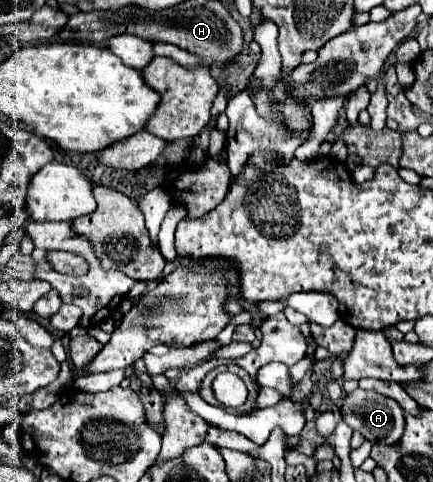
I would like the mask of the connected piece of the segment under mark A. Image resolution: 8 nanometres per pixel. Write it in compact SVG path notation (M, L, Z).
M356 390L350 396L346 396L342 400L340 412L344 416L344 420L350 424L352 430L358 430L364 434L364 438L372 440L372 442L384 442L384 444L394 444L400 440L402 430L404 430L404 414L400 412L400 406L396 400L380 396L376 392L370 390Z

